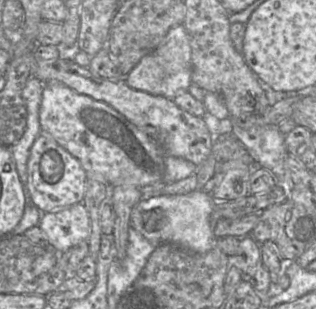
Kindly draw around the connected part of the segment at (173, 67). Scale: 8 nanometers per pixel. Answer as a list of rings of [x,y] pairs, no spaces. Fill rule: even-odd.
[[[183,24],[171,28],[159,46],[144,56],[125,77],[126,84],[133,90],[173,99],[186,92],[191,84],[192,63],[189,37]]]

